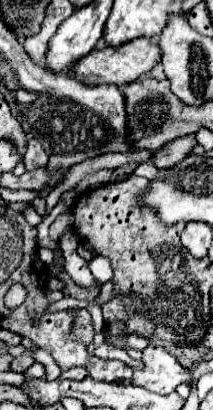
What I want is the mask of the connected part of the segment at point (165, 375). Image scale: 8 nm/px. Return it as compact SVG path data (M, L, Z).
M148 344L142 354L142 362L146 368L142 372L134 372L134 386L142 386L158 394L170 394L184 382L194 388L192 370L178 364L178 360L174 360L174 356L170 356L162 346Z

